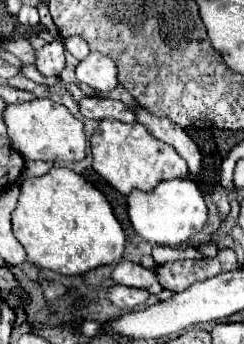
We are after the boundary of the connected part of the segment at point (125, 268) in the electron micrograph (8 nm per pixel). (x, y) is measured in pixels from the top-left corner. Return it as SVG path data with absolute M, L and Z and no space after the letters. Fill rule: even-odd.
M120 262L112 272L112 280L116 284L122 284L122 286L142 288L142 290L146 290L150 294L158 294L162 290L162 286L158 284L156 268L146 270L136 262Z

